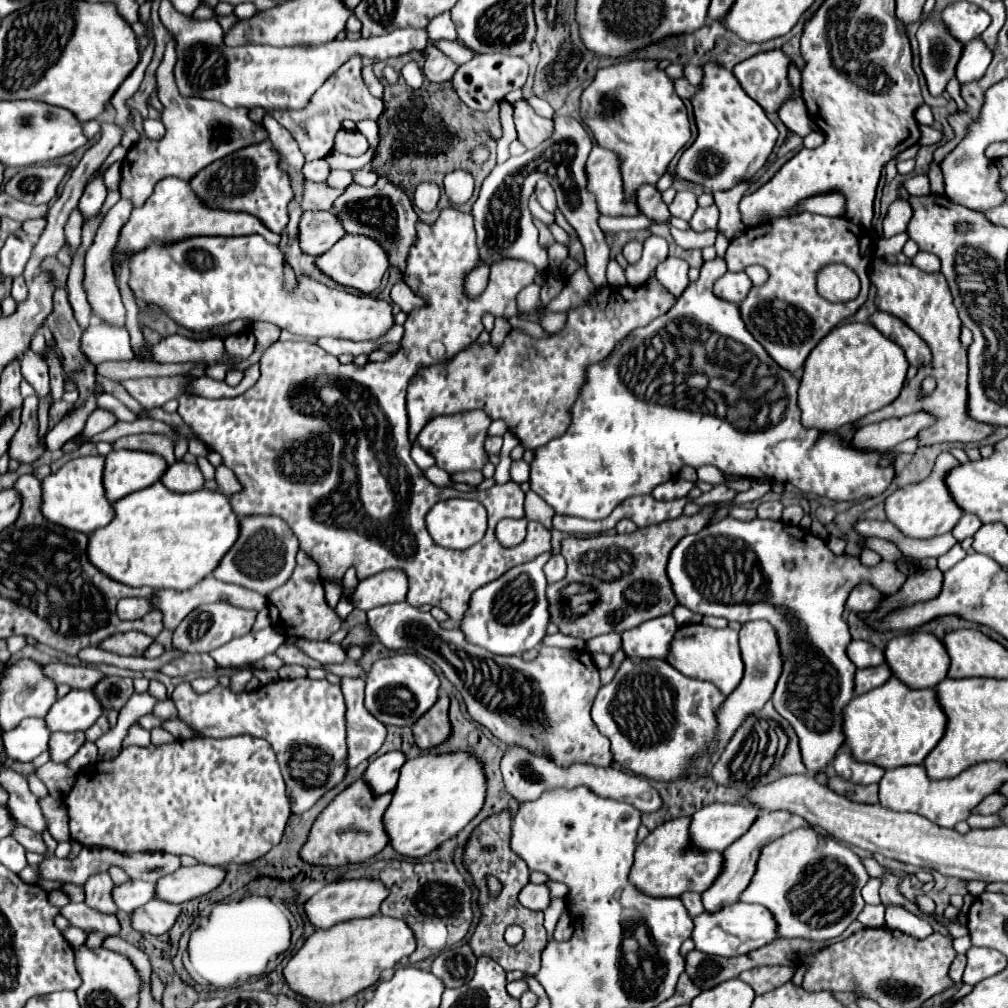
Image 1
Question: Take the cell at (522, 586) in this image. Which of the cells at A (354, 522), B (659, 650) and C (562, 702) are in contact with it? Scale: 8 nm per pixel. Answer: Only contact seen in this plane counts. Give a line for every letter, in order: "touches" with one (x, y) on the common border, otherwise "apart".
A: touches (495, 579)
B: apart
C: touches (482, 646)

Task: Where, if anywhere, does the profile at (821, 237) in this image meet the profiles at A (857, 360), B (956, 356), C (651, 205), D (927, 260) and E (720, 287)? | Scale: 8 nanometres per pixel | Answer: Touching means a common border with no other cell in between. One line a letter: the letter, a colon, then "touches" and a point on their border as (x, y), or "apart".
A: touches (819, 342)
B: touches (868, 269)
C: apart
D: apart
E: touches (746, 296)

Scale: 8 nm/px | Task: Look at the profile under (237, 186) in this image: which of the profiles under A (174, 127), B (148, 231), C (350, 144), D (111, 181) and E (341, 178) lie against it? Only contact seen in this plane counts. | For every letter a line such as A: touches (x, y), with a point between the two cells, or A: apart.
A: touches (229, 154)
B: touches (231, 210)
C: apart
D: apart
E: apart

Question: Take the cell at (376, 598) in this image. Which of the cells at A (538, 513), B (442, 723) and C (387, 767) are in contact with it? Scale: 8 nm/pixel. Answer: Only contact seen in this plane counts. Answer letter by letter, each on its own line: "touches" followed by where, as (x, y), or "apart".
A: apart
B: apart
C: apart

